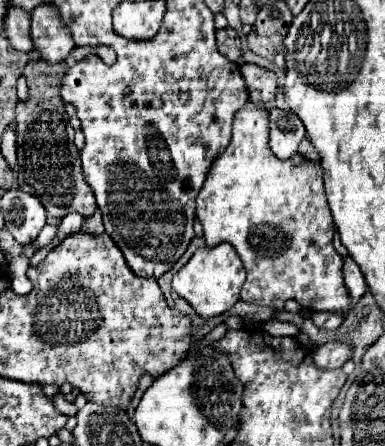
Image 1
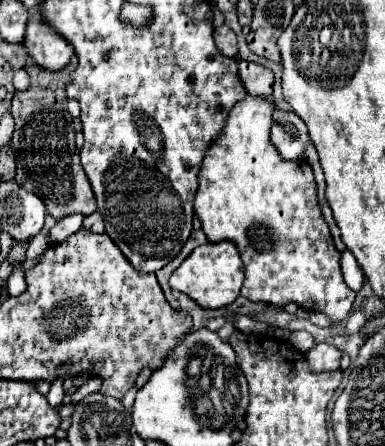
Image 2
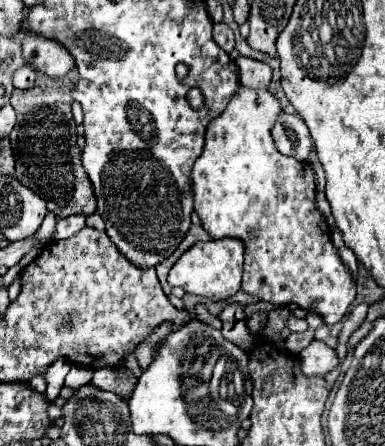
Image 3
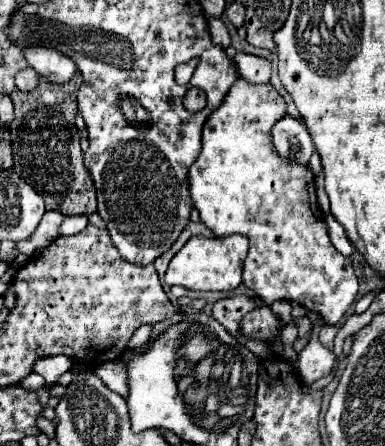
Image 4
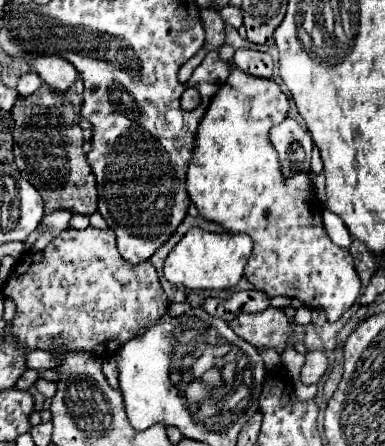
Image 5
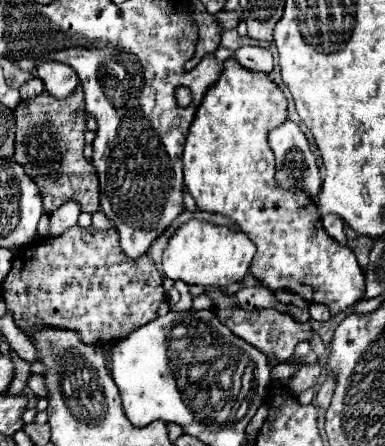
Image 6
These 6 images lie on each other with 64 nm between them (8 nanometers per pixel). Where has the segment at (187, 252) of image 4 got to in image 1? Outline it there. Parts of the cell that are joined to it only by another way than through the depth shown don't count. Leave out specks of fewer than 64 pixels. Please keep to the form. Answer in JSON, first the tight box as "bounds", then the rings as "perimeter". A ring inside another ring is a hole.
{"bounds":[172,242,246,318],"perimeter":[[[224,242],[212,248],[210,246],[198,248],[194,256],[188,260],[188,264],[184,264],[174,274],[172,288],[178,292],[178,296],[186,298],[194,306],[196,314],[200,314],[202,318],[210,318],[230,310],[236,304],[236,300],[240,298],[240,288],[244,284],[244,278],[246,274],[236,250],[232,248],[232,244]]]}

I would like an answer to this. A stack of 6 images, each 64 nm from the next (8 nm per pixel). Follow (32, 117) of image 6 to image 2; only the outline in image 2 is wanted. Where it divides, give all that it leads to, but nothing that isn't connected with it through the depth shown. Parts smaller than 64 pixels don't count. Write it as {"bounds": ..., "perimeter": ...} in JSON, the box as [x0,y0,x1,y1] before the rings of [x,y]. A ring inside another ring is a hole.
{"bounds":[12,60,96,220],"perimeter":[[[76,60],[70,62],[70,68],[58,74],[44,72],[36,64],[26,64],[26,70],[32,78],[26,92],[16,92],[12,98],[12,116],[16,120],[16,130],[12,136],[12,148],[16,158],[16,182],[40,196],[46,204],[46,210],[56,220],[70,214],[92,214],[96,212],[96,200],[88,176],[80,164],[80,150],[74,146],[74,124],[68,114],[66,86],[76,70]]]}

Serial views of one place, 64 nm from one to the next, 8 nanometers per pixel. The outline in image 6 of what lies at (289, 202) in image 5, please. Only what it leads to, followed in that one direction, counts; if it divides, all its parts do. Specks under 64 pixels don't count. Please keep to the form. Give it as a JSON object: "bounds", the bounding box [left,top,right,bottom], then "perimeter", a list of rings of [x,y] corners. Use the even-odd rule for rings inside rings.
{"bounds":[182,58,364,314],"perimeter":[[[228,58],[218,82],[206,90],[194,122],[190,124],[182,154],[184,184],[200,210],[230,216],[256,244],[256,260],[252,260],[250,272],[264,286],[270,290],[292,290],[304,300],[326,304],[332,314],[338,314],[364,298],[364,272],[354,252],[326,234],[314,200],[308,200],[304,192],[280,192],[280,188],[276,188],[274,154],[266,136],[272,128],[286,122],[286,108],[288,102],[282,90],[268,78],[268,74],[244,70],[236,58]]]}

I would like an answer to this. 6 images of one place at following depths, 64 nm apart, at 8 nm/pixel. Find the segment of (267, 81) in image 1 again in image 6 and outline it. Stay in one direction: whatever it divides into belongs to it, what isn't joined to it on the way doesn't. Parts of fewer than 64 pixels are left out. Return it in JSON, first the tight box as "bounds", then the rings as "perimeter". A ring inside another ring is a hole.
{"bounds":[234,46,272,72],"perimeter":[[[242,46],[236,50],[234,58],[248,70],[256,70],[256,72],[270,72],[272,70],[272,54],[268,48]]]}

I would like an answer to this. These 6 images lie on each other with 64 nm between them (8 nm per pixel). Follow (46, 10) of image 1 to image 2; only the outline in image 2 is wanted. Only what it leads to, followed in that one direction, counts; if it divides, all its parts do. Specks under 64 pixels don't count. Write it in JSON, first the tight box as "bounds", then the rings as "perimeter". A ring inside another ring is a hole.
{"bounds":[24,10,74,72],"perimeter":[[[36,10],[30,14],[30,20],[26,24],[24,48],[26,48],[26,54],[34,60],[34,64],[38,64],[48,72],[64,70],[74,56],[74,50],[70,48],[70,44],[60,34],[52,32],[40,20],[40,14]]]}

